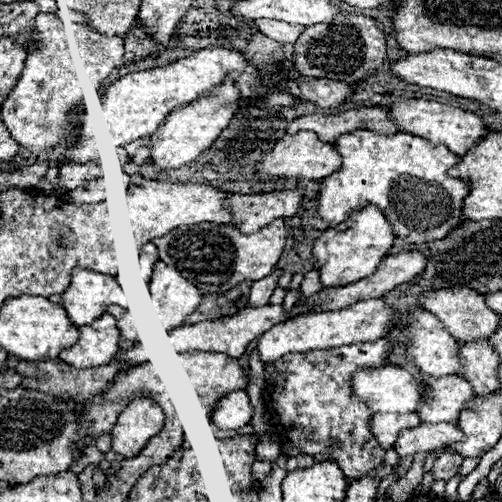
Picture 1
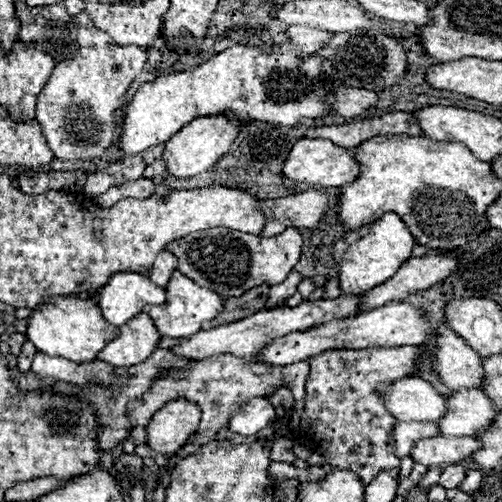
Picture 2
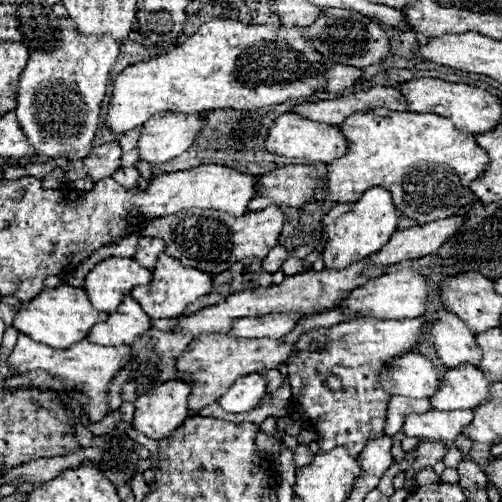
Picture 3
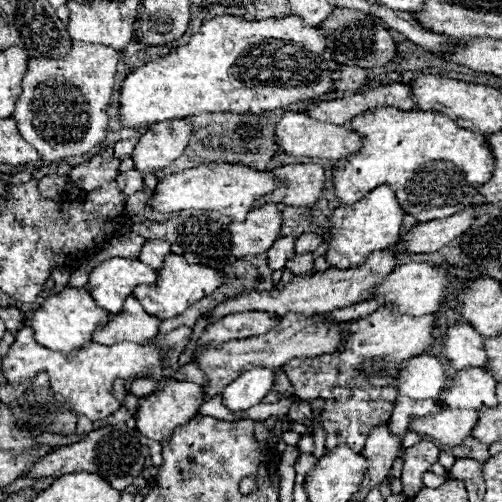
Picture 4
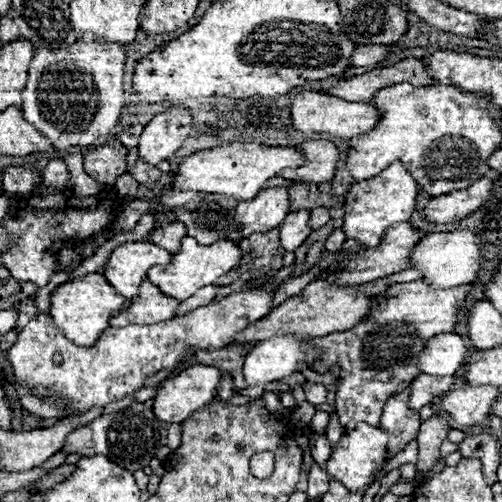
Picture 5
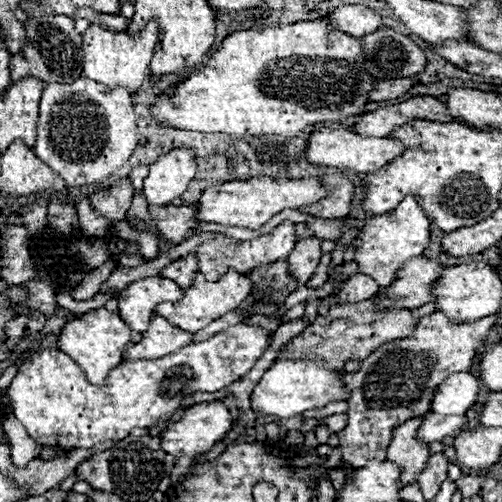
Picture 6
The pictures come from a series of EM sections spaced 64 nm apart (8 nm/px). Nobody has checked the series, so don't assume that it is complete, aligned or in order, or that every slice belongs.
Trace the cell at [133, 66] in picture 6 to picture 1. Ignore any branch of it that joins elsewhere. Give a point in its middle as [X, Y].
[113, 12]

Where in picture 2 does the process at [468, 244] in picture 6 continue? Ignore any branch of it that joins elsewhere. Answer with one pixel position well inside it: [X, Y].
[418, 273]

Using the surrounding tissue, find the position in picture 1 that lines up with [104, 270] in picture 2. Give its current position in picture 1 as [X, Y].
[71, 272]

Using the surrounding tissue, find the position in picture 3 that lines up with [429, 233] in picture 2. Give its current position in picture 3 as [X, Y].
[409, 207]

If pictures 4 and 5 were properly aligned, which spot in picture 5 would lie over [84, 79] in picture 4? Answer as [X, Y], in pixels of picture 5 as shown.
[90, 63]

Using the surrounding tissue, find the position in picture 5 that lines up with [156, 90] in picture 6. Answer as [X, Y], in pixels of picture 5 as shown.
[146, 57]

